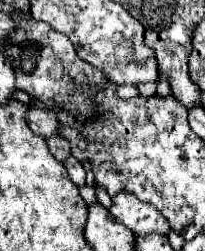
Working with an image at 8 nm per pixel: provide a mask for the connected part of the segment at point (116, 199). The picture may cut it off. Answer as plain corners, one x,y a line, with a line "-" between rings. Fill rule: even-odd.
120,191
112,197
112,205
108,211
116,221
138,235
148,235
152,231
168,235
170,231
168,221
156,211
154,205
148,205
126,191

